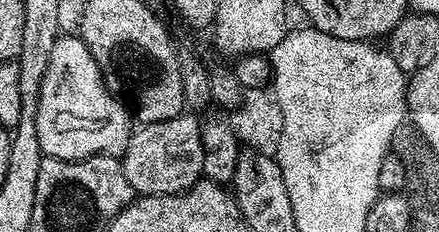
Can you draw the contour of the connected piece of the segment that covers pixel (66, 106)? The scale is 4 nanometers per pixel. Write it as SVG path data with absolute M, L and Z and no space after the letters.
M64 34L49 53L49 67L45 69L45 81L41 81L37 105L37 141L41 141L44 156L53 159L87 159L90 155L122 156L133 134L133 119L126 107L108 91L97 61L89 53L83 40L74 34Z

